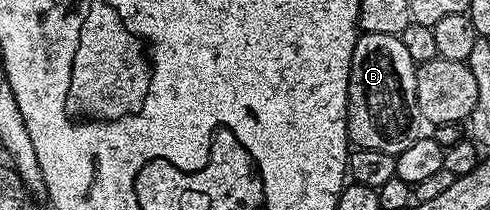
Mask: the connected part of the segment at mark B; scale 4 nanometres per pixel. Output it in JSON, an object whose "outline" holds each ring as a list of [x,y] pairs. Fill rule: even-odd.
{"outline":[[[370,33],[358,36],[349,72],[349,139],[356,148],[387,151],[396,155],[407,151],[407,147],[422,136],[423,118],[415,99],[416,74],[417,66],[413,64],[411,55],[407,55],[407,47],[403,47],[400,36]]]}

